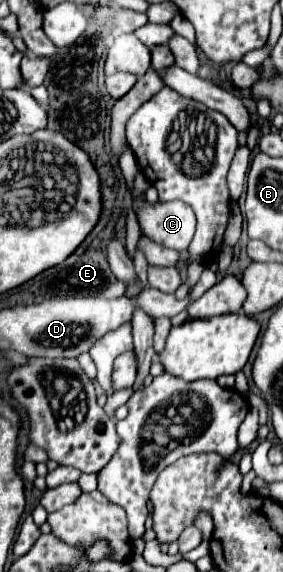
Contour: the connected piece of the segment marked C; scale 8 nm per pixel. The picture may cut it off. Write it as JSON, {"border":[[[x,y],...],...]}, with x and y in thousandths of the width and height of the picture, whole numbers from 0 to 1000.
{"border":[[[509,346],[473,353],[473,367],[488,374],[488,388],[502,406],[622,441],[657,441],[671,430],[671,416],[686,413],[693,381],[671,360],[650,353],[551,353],[523,357]]]}

